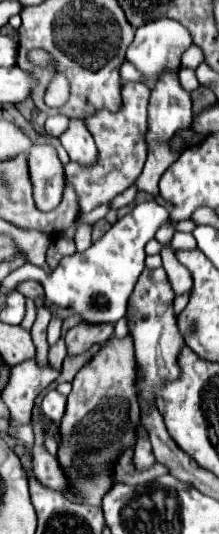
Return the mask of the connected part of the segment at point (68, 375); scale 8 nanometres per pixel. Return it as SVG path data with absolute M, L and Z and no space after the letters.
M66 356L64 366L62 366L62 374L60 374L60 376L58 376L46 390L58 386L60 382L72 382L72 380L74 380L74 374L76 374L82 366L86 366L88 362L90 362L90 360L84 360L82 356Z

